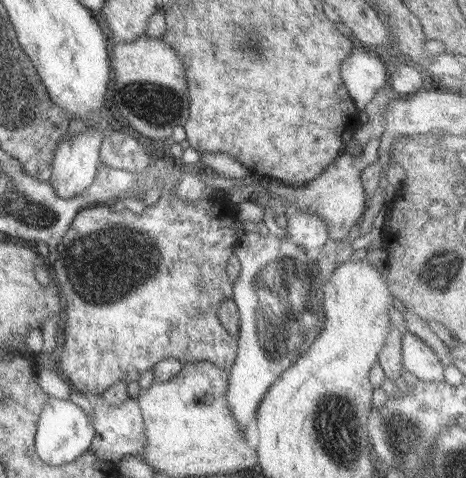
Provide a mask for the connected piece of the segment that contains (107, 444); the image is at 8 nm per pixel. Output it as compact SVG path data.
M84 392L84 397L92 405L91 422L94 427L94 438L89 450L96 454L98 459L119 462L124 456L134 455L142 458L142 450L146 444L144 435L144 421L142 421L142 409L133 399L128 399L121 404L110 404L103 401L101 395L96 392Z

